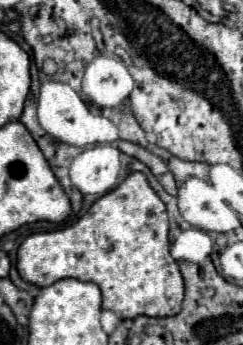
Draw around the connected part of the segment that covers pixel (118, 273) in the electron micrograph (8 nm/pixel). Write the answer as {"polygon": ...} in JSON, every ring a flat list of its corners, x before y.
{"polygon":[[132,172,118,188,98,198,76,224,62,230,28,236,18,248,18,272,26,282,40,288,64,278,94,282,98,288,102,286,102,308,116,312,122,320,142,314,152,318,174,316,180,312,184,298,184,280,178,270,178,262,170,256,166,206,142,172]]}

